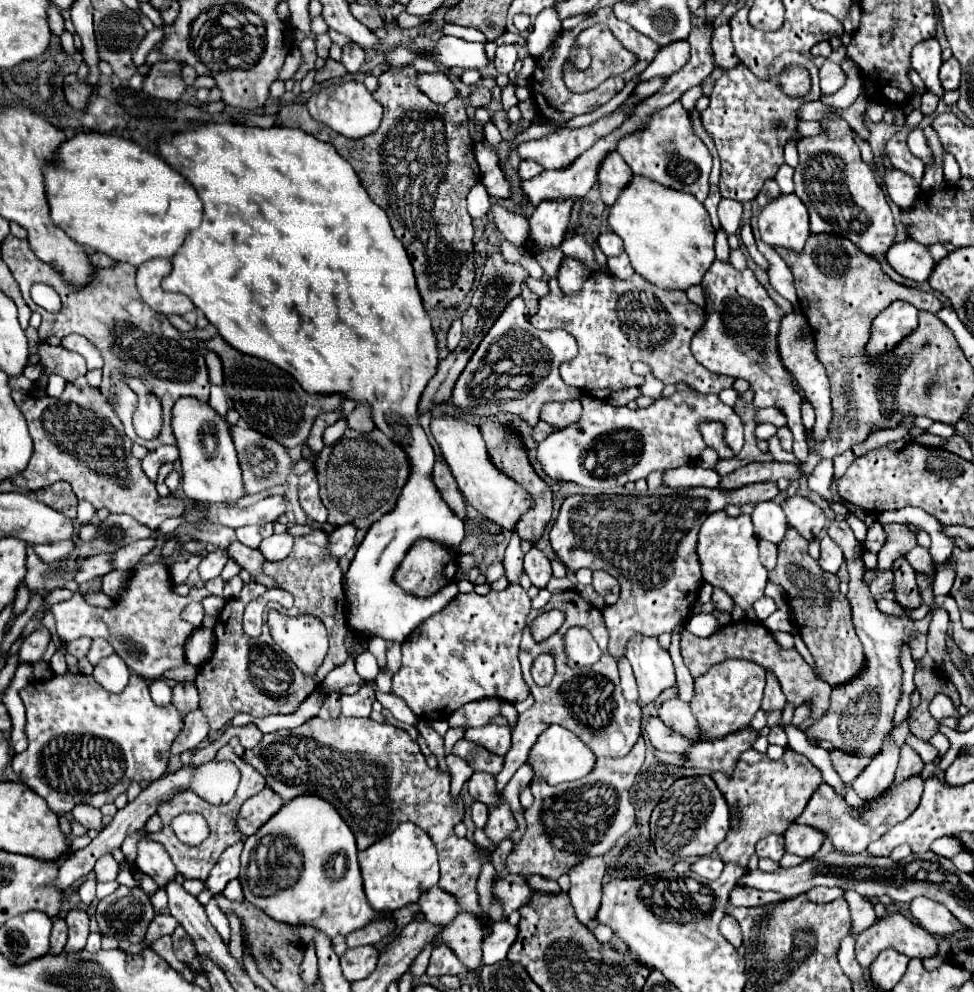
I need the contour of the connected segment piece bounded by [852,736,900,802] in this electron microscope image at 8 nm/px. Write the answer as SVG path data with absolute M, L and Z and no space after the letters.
M888 736L884 740L880 754L876 754L868 764L868 768L864 768L864 772L852 782L854 792L862 800L874 802L890 788L890 784L894 782L894 772L898 764L898 752L900 750L890 742L890 736Z

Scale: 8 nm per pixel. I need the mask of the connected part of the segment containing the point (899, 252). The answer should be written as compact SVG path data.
M904 240L900 244L894 244L886 252L886 258L900 276L910 278L914 282L928 282L928 276L936 266L936 260L928 252L928 246L922 246L914 240Z

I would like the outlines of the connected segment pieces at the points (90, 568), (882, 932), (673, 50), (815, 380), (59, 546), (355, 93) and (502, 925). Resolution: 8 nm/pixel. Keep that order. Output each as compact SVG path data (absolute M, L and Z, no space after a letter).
M100 554L100 556L94 556L94 560L90 558L88 564L84 560L84 564L80 564L82 570L76 574L76 582L82 584L86 580L92 580L92 578L98 578L98 576L106 576L108 572L114 570L112 566L112 554Z
M894 912L882 920L876 920L876 924L872 924L868 930L860 932L858 938L856 938L856 960L858 964L868 970L872 960L886 948L890 946L896 946L898 952L902 952L904 956L908 958L918 958L918 960L924 960L924 958L932 958L932 956L938 956L940 954L940 946L938 946L938 940L930 934L930 932L924 932L924 928L920 928L918 924L914 924L912 920L908 920L906 916Z
M672 42L664 48L658 50L656 58L652 60L652 64L642 72L642 78L668 78L672 74L676 74L690 56L690 44L688 42Z
M792 312L788 316L784 316L782 324L780 324L780 332L778 332L778 348L780 348L780 360L784 360L784 368L792 374L792 378L798 380L798 386L804 390L806 400L814 406L816 412L816 424L814 424L814 438L816 442L822 442L828 434L828 424L832 420L832 408L830 408L830 384L824 372L824 366L820 366L820 362L816 360L816 352L814 352L814 340L812 338L804 338L800 334L800 328L806 324L806 318L800 312Z
M60 540L60 542L50 542L50 544L36 544L34 550L40 554L44 562L58 562L74 550L74 544L72 540Z
M350 80L346 84L332 84L322 92L312 94L308 100L308 110L314 120L330 126L334 132L346 138L364 138L376 132L382 120L382 104L358 80Z
M508 920L494 922L492 932L488 936L484 936L482 962L484 964L496 964L496 962L504 960L510 946L516 940L516 936L518 936L518 926L512 926Z

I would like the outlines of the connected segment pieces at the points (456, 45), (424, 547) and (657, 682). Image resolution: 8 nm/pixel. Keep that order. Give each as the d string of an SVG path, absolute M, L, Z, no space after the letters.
M442 36L436 48L428 54L436 62L444 64L446 68L462 68L462 70L482 70L488 64L484 54L484 44L466 42L454 36Z
M416 540L396 570L396 582L414 596L432 596L454 580L458 556L432 540Z
M632 636L626 648L626 658L632 664L638 684L638 704L644 708L652 704L666 688L676 686L674 664L666 650L658 646L656 638Z

